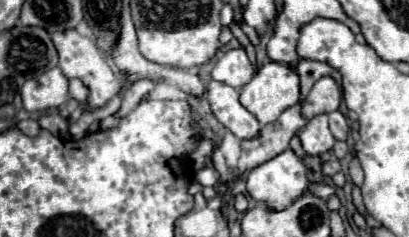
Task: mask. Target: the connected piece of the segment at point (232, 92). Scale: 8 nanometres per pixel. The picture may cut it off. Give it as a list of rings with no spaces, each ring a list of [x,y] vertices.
[[[210,80],[206,88],[206,98],[212,108],[212,114],[240,140],[250,140],[258,136],[260,124],[258,120],[238,102],[238,90],[230,88],[222,82]]]

